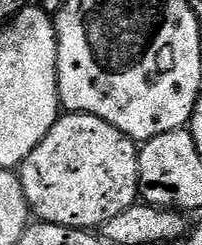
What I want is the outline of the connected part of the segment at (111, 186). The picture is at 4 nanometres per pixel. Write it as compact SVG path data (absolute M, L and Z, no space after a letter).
M60 114L17 174L34 218L58 227L102 228L140 198L135 140L92 115Z

